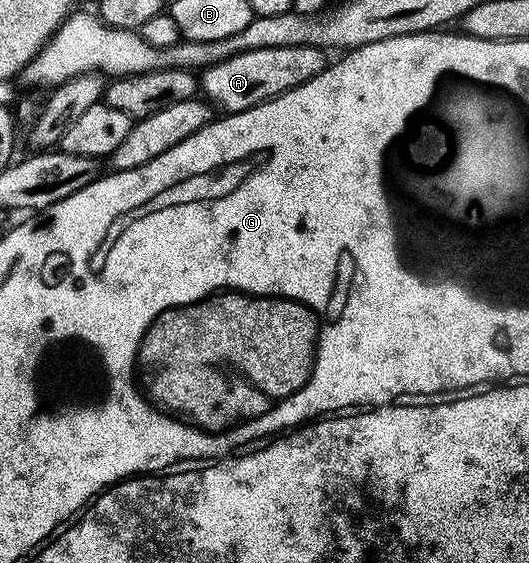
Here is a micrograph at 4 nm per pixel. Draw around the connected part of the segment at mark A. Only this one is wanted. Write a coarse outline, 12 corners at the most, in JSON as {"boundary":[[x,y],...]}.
{"boundary":[[322,46],[253,48],[202,71],[236,114],[321,76]]}

